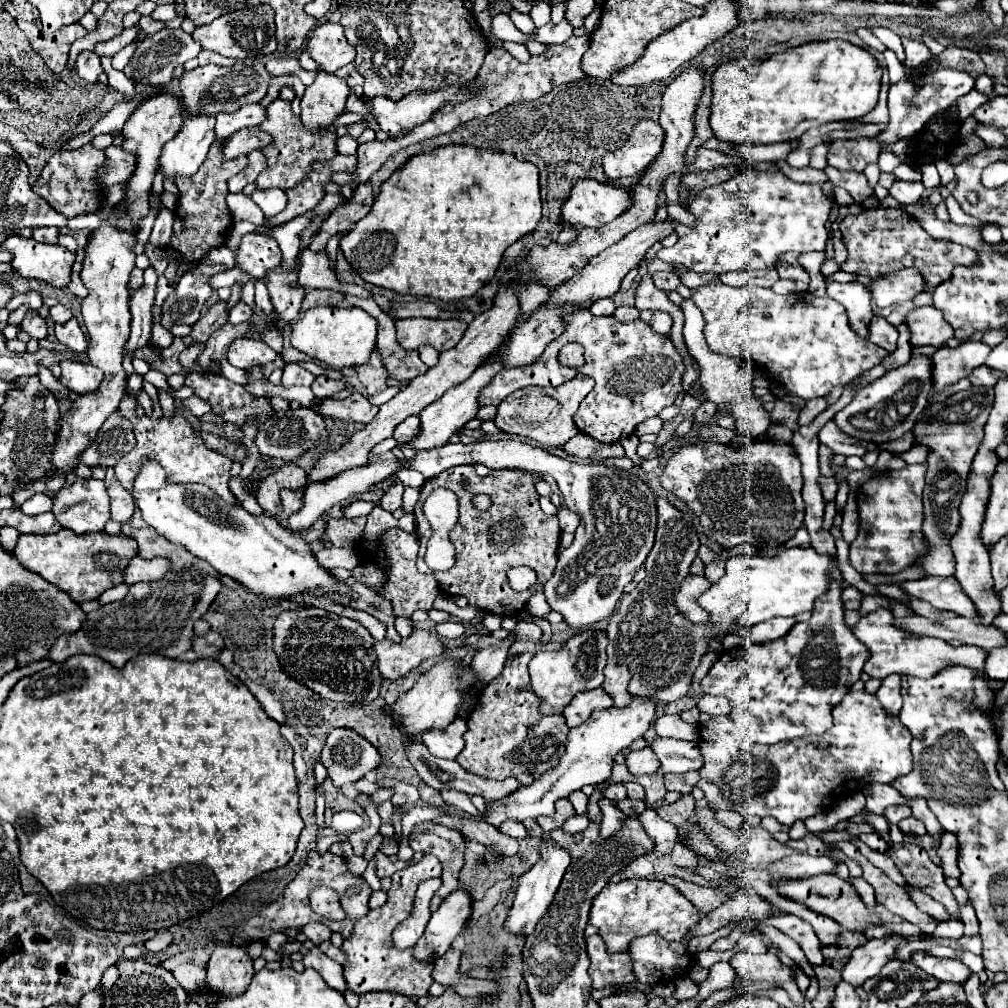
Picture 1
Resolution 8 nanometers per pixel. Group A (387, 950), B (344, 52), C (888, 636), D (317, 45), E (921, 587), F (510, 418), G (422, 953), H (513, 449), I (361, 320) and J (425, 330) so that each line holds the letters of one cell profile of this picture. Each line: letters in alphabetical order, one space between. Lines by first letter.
A
B D
C
E
F
G
H
I
J

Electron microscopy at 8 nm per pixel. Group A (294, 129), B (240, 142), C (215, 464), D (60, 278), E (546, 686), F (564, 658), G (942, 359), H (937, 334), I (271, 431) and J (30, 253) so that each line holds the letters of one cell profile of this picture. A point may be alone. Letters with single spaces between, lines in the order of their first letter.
A
B
C
D J
E F
G
H
I

